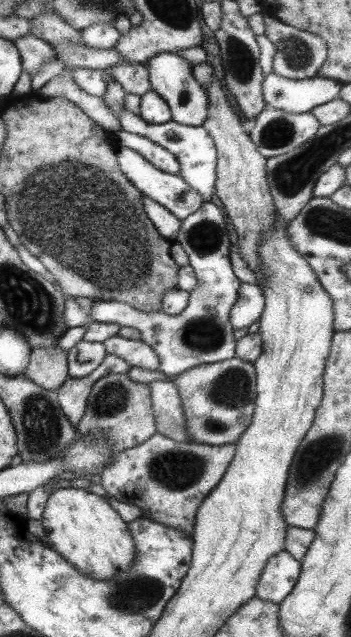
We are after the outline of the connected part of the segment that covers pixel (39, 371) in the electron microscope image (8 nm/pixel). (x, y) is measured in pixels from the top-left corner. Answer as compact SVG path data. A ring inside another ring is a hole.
M58 346L30 350L28 367L22 375L47 390L57 390L67 375L67 353Z

